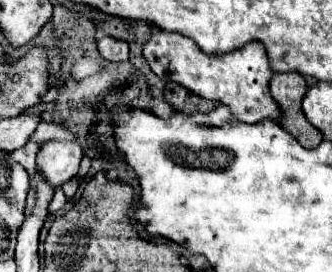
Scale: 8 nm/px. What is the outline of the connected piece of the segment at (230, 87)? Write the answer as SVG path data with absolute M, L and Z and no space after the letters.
M156 29L144 47L144 57L150 69L160 79L180 83L198 97L230 107L232 115L242 123L258 123L264 119L282 121L282 111L270 95L268 85L270 85L272 69L268 65L266 49L262 43L248 43L238 51L208 57L198 49L196 43L192 43L190 37Z

